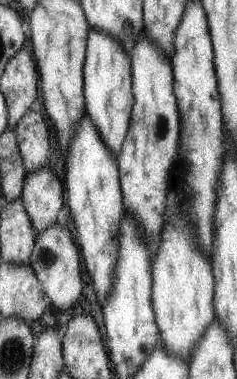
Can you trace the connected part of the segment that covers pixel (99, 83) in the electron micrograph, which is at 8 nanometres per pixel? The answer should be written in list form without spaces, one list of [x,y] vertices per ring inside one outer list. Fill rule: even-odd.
[[[87,30],[82,67],[82,90],[84,112],[93,121],[93,127],[97,127],[97,135],[101,135],[105,147],[109,147],[113,155],[121,153],[121,144],[127,133],[133,105],[130,59],[123,51],[119,39],[113,39],[113,35],[105,35],[105,31]]]

